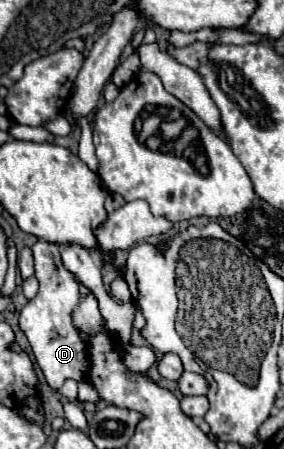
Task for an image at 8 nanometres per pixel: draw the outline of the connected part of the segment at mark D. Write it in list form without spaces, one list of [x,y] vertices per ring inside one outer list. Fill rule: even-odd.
[[[37,241],[33,245],[33,257],[35,257],[35,277],[39,279],[39,293],[35,299],[31,299],[21,315],[19,315],[19,327],[27,335],[33,355],[45,375],[45,381],[51,389],[59,391],[65,379],[81,381],[87,373],[89,361],[85,357],[85,343],[81,341],[77,329],[73,329],[71,313],[79,303],[79,283],[75,277],[63,267],[59,245]]]

